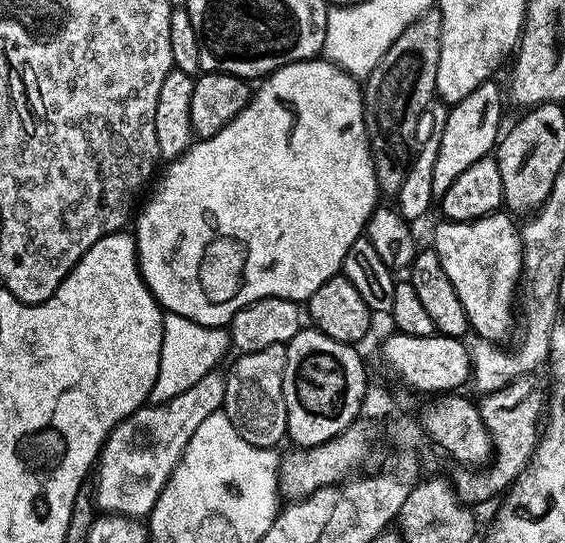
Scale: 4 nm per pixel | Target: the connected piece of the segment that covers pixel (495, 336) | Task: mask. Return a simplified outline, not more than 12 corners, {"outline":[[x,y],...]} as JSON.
{"outline":[[509,214],[433,232],[470,329],[513,324],[521,233]]}

